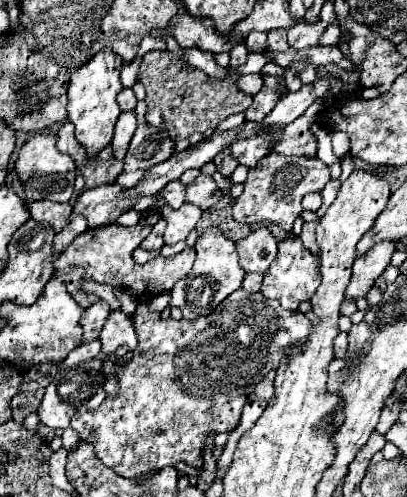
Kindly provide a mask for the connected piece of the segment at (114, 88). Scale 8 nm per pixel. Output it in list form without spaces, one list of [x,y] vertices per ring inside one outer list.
[[[101,49],[91,61],[87,61],[83,67],[79,67],[75,73],[71,73],[69,81],[69,121],[75,125],[75,137],[77,141],[87,149],[89,157],[95,157],[103,147],[111,143],[115,121],[119,119],[119,105],[117,95],[121,93],[121,67],[123,59],[113,49]]]

